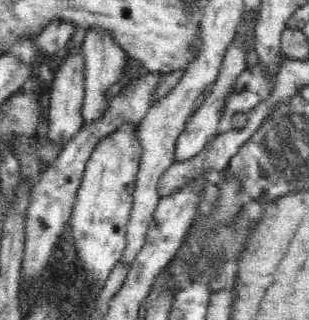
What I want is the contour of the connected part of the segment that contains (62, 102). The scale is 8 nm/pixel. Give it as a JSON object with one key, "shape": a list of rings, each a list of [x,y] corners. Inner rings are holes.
{"shape":[[[81,46],[75,54],[68,56],[58,69],[54,69],[55,76],[49,99],[49,129],[47,133],[50,141],[54,141],[54,143],[68,143],[84,124],[82,106],[83,95],[85,94],[85,77],[83,71],[84,62]]]}

